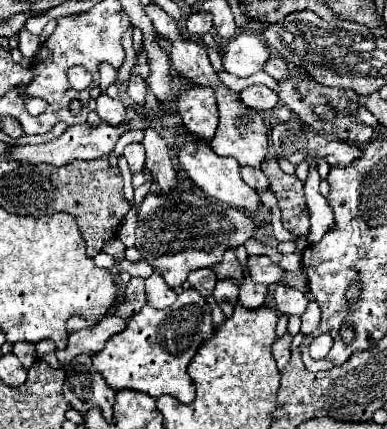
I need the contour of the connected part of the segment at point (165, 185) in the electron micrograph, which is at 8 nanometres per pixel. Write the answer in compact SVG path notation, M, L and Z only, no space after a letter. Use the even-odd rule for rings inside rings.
M149 127L145 129L145 137L141 141L145 145L145 151L147 151L147 163L145 167L153 173L159 189L167 195L175 189L177 185L177 171L173 169L173 161L171 161L171 155L169 155L169 147L165 145L163 137L159 135L157 129Z

